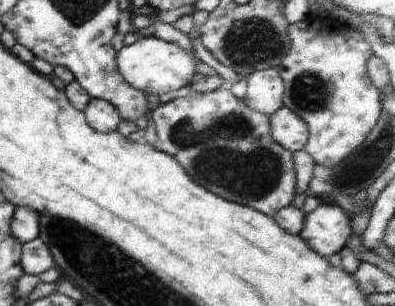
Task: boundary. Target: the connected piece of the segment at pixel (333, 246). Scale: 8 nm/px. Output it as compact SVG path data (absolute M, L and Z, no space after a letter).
M320 204L306 214L304 228L298 236L311 251L327 259L346 248L352 234L348 215L337 204Z

